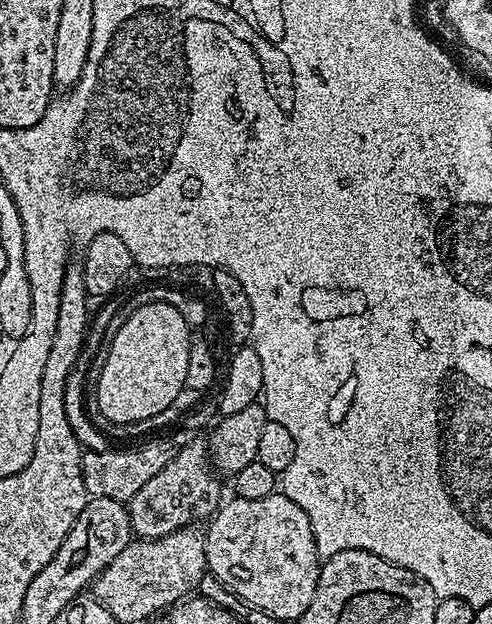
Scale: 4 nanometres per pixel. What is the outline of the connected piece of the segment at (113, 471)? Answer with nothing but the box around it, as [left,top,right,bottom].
[82,435,177,503]

